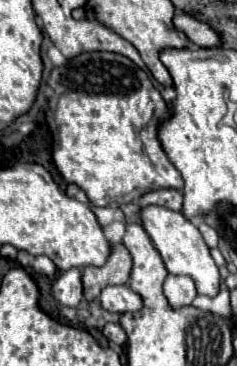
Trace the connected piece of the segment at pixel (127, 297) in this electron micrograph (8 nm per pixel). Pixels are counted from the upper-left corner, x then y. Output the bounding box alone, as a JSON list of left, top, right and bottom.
[101,284,143,312]

